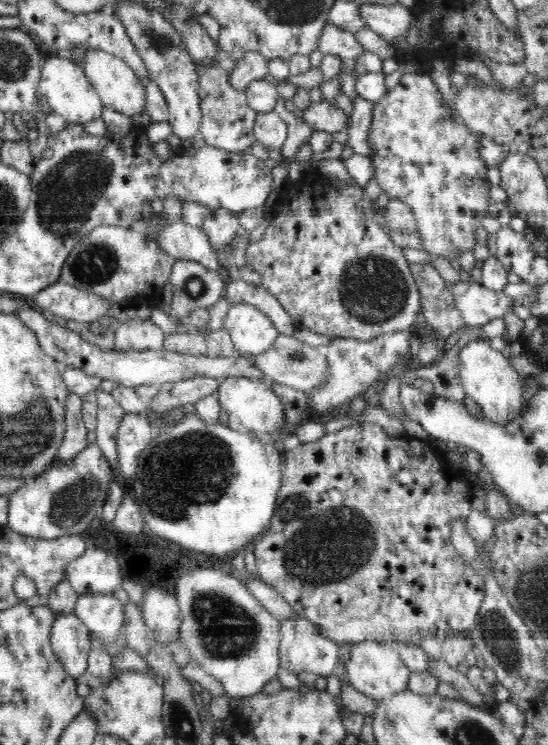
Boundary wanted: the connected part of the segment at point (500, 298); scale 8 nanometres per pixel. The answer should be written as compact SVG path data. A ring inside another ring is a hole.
M444 280L446 283L446 289L452 293L454 297L454 305L456 305L456 310L460 311L460 317L464 324L470 327L482 326L487 322L490 322L493 318L503 317L508 308L513 306L513 301L510 299L504 291L496 292L495 290L488 290L484 288L481 283L476 282L464 282L460 281L456 284L451 284Z

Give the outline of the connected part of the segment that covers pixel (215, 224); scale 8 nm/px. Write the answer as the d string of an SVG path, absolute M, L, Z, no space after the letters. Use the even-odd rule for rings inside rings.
M228 209L211 210L201 229L207 234L214 248L224 248L230 244L236 236L236 230L240 228L239 213L233 213Z

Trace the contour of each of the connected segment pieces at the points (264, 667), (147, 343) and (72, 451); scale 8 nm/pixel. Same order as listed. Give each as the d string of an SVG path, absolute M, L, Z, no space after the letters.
M196 568L178 576L175 597L182 613L179 641L186 644L192 660L221 682L232 698L251 697L277 678L280 670L280 620L248 591L235 573Z
M132 317L114 332L113 352L158 351L163 349L166 334L150 319Z
M70 393L66 400L66 430L60 448L56 452L56 459L67 463L73 459L87 445L87 427L82 417L83 398L78 394Z

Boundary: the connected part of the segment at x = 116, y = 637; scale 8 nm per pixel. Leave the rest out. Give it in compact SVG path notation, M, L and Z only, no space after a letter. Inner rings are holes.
M80 594L73 612L94 633L98 644L121 641L124 605L113 594Z

